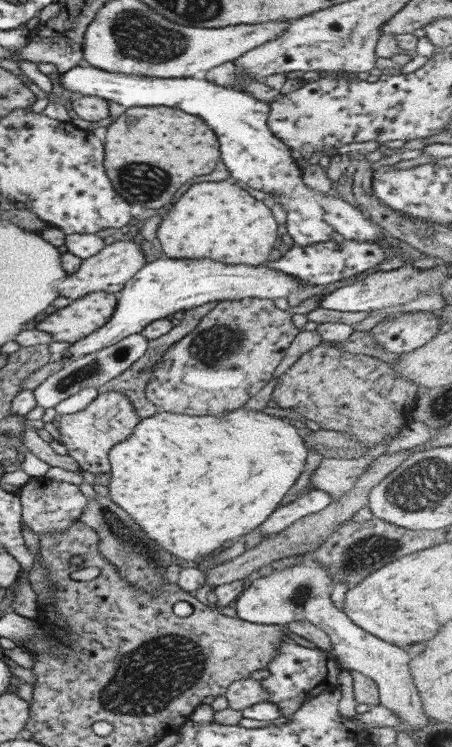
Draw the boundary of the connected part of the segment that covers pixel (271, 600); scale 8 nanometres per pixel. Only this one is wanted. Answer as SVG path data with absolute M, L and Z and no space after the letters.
M304 558L302 562L294 564L290 568L283 570L274 569L272 574L255 579L248 586L248 590L244 590L242 594L236 596L238 597L238 600L236 600L236 612L239 619L253 624L283 626L296 621L308 621L316 625L328 634L328 638L330 638L330 642L332 643L331 655L335 657L339 666L348 671L356 670L360 674L372 678L380 690L379 704L394 713L402 721L402 725L406 725L406 729L410 731L420 730L431 724L433 721L427 716L424 716L424 712L422 712L422 702L418 698L419 692L414 684L411 670L408 670L408 660L410 660L408 654L404 652L402 647L386 643L374 636L374 634L370 634L363 628L352 623L350 618L343 611L338 610L330 599L333 588L334 584L332 578L330 578L330 574L328 574L328 569L316 559Z

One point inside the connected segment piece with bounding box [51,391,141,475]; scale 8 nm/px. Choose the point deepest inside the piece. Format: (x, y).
(88, 435)

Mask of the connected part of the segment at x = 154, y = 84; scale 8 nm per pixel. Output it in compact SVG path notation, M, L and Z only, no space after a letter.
M80 65L61 73L59 80L66 92L80 93L82 98L98 101L112 100L112 102L118 102L118 104L128 106L128 108L132 108L132 106L176 106L184 112L188 112L188 114L196 114L202 120L206 120L206 124L216 132L218 140L222 142L220 144L222 162L226 164L226 168L230 170L234 180L244 182L250 188L271 193L270 204L276 208L277 212L286 212L287 230L288 234L294 239L293 245L308 246L327 241L344 242L344 240L378 244L379 240L382 241L390 237L382 227L371 221L365 210L360 211L360 208L357 209L350 205L335 193L317 194L315 189L311 189L302 183L304 170L301 170L297 166L297 161L292 158L293 150L287 144L275 138L267 126L267 118L270 116L270 103L262 102L262 100L252 97L244 90L218 86L206 79L199 80L193 77L154 78L124 74L123 72L108 72L93 66Z

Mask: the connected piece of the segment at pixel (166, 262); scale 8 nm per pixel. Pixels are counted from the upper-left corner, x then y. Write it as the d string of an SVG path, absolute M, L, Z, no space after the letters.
M162 256L150 263L146 263L119 290L117 305L110 320L97 331L79 341L73 342L64 352L63 358L75 361L91 352L96 352L107 346L120 342L132 334L138 334L145 326L161 318L166 318L174 312L194 308L207 302L227 301L248 297L258 297L274 300L286 298L290 290L299 286L306 286L305 282L297 280L295 276L284 274L275 268L248 264L220 264L206 260L182 260Z

